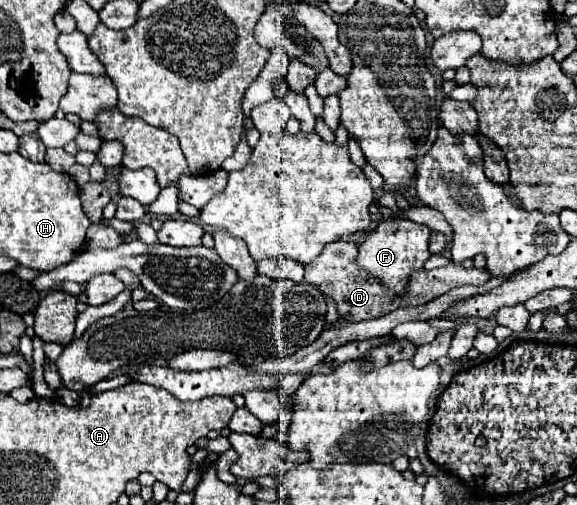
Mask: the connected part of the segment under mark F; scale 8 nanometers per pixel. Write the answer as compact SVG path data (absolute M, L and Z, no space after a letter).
M381 219L375 229L367 231L365 241L359 243L357 265L379 279L383 287L393 289L397 297L403 297L409 291L409 275L413 271L421 271L425 261L431 257L429 239L431 229L427 225L419 225L409 219Z

